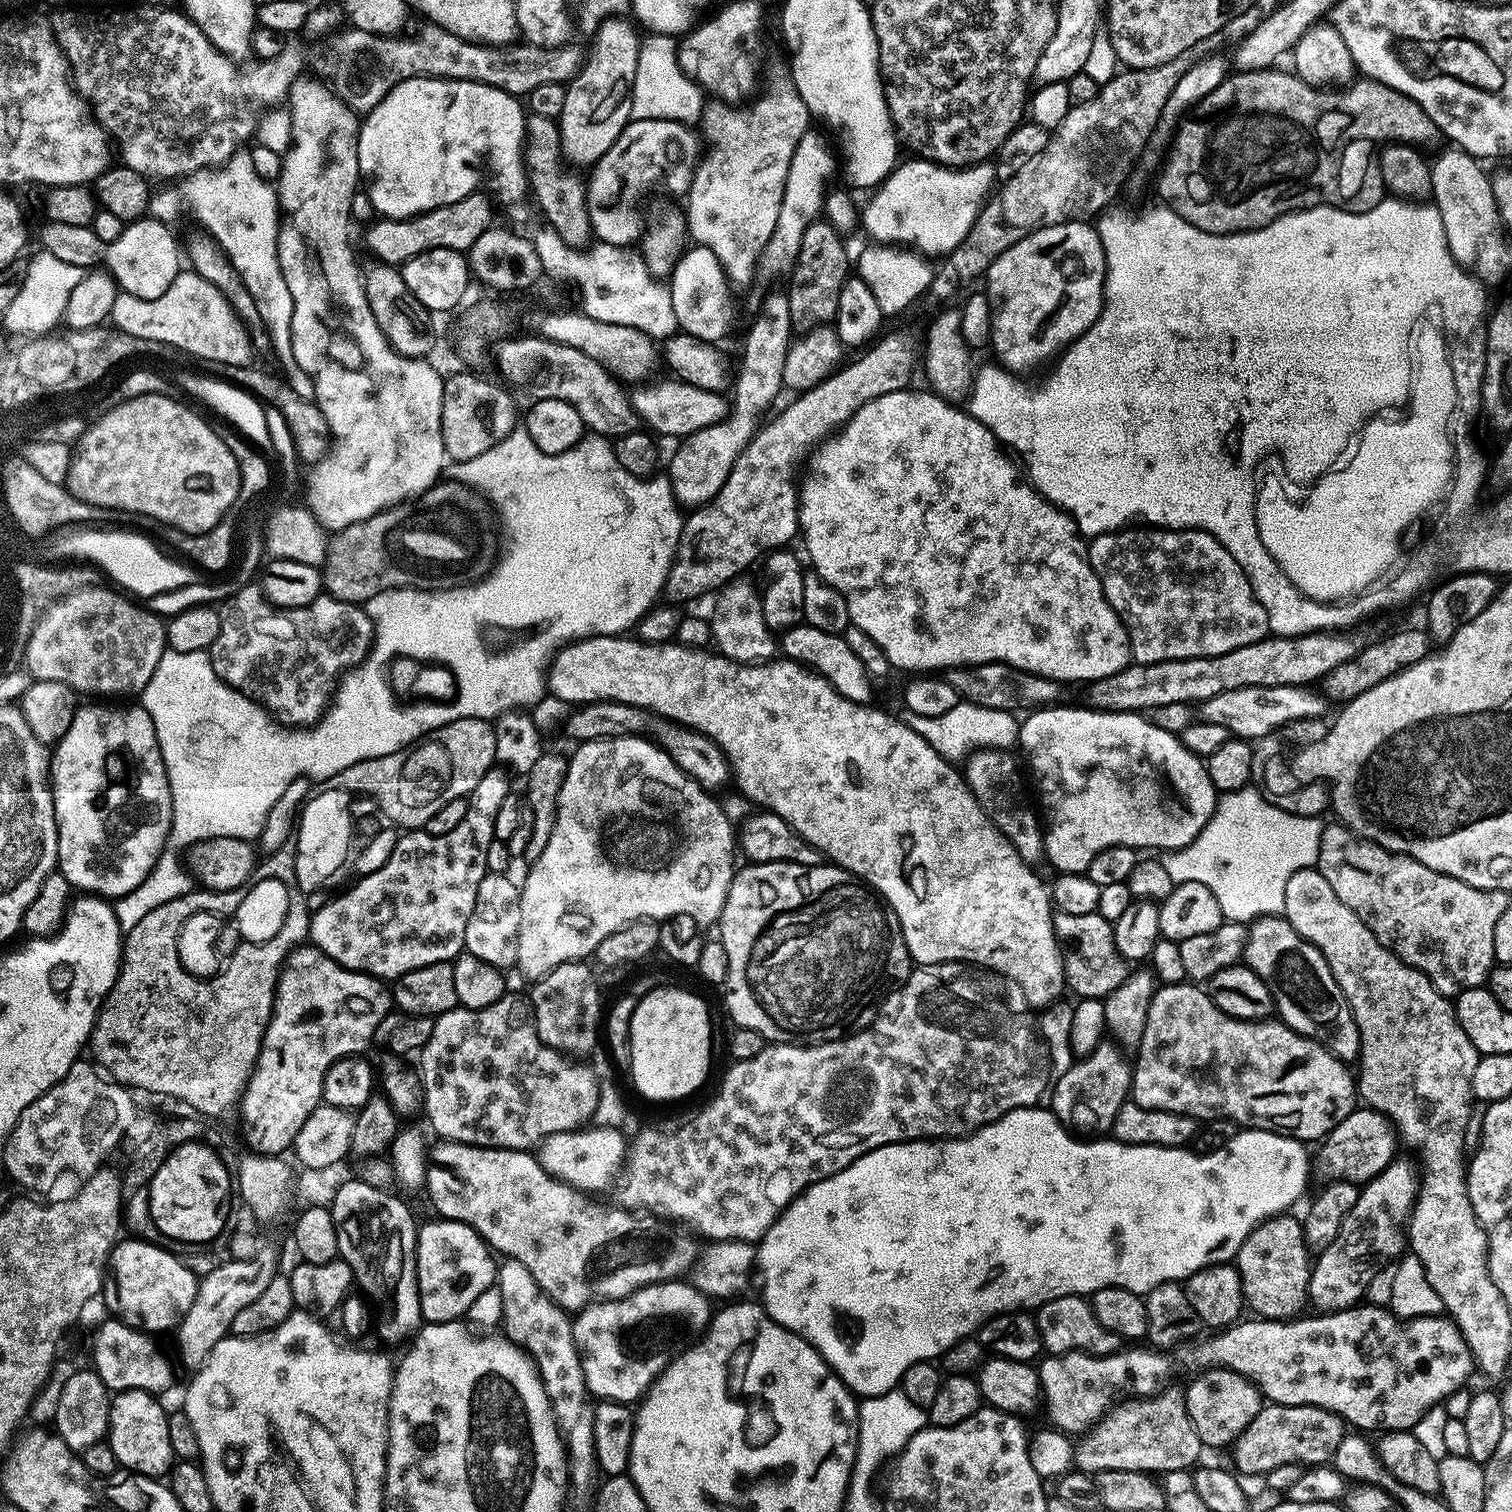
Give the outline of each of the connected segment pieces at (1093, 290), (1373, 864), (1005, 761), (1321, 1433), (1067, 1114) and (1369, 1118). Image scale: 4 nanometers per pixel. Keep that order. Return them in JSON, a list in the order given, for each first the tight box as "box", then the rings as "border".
[{"box":[986,220,1104,370],"border":[[[1071,220],[1065,224],[1055,224],[1049,228],[1043,228],[1037,232],[1030,233],[1026,238],[1022,238],[1022,242],[1014,242],[1014,246],[1010,246],[1010,250],[1006,250],[997,258],[991,266],[988,267],[986,273],[986,281],[988,280],[988,288],[986,287],[986,295],[992,304],[992,338],[990,348],[996,351],[995,359],[999,361],[1003,367],[1009,370],[1021,370],[1020,368],[1032,368],[1039,360],[1044,360],[1047,356],[1055,357],[1064,351],[1069,344],[1072,344],[1086,330],[1090,330],[1090,326],[1100,317],[1100,311],[1104,305],[1104,251],[1102,250],[1102,242],[1099,234],[1096,233],[1095,227],[1091,223],[1082,220]]]},{"box":[1315,822,1510,998],"border":[[[1339,822],[1324,824],[1320,849],[1315,868],[1322,878],[1330,882],[1334,894],[1382,942],[1392,953],[1410,967],[1416,968],[1438,989],[1441,994],[1455,998],[1461,992],[1471,988],[1483,988],[1488,983],[1488,976],[1497,963],[1494,954],[1494,926],[1502,918],[1502,910],[1510,903],[1509,893],[1503,888],[1475,888],[1458,878],[1450,878],[1438,870],[1430,870],[1409,856],[1398,852],[1387,852],[1385,848],[1362,840],[1356,833],[1349,831]]]},{"box":[962,748,1045,866],"border":[[[982,748],[973,751],[967,757],[968,765],[962,768],[967,791],[980,804],[980,811],[987,816],[997,832],[1004,835],[1013,853],[1019,856],[1023,863],[1036,866],[1039,860],[1045,859],[1044,833],[1042,820],[1036,817],[1032,804],[1028,801],[1028,792],[1024,789],[1024,776],[1016,765],[1011,751],[1003,748]]]},{"box":[1232,1403,1346,1475],"border":[[[1265,1403],[1260,1413],[1234,1442],[1232,1460],[1237,1473],[1265,1475],[1287,1464],[1324,1466],[1336,1453],[1338,1442],[1346,1435],[1344,1420],[1318,1406],[1286,1406]]]},{"box":[1051,1042,1133,1126],"border":[[[1101,1042],[1089,1056],[1079,1057],[1066,1074],[1054,1081],[1051,1089],[1051,1111],[1060,1117],[1065,1125],[1073,1126],[1079,1120],[1092,1120],[1100,1116],[1104,1126],[1111,1126],[1118,1110],[1129,1099],[1132,1091],[1133,1065],[1123,1056],[1121,1045],[1116,1042]]]},{"box":[1324,1106,1398,1186],"border":[[[1360,1106],[1324,1137],[1324,1160],[1332,1167],[1333,1177],[1363,1186],[1374,1179],[1387,1164],[1392,1163],[1397,1155],[1396,1140],[1398,1144],[1398,1133],[1387,1116],[1375,1112],[1373,1108]]]}]

